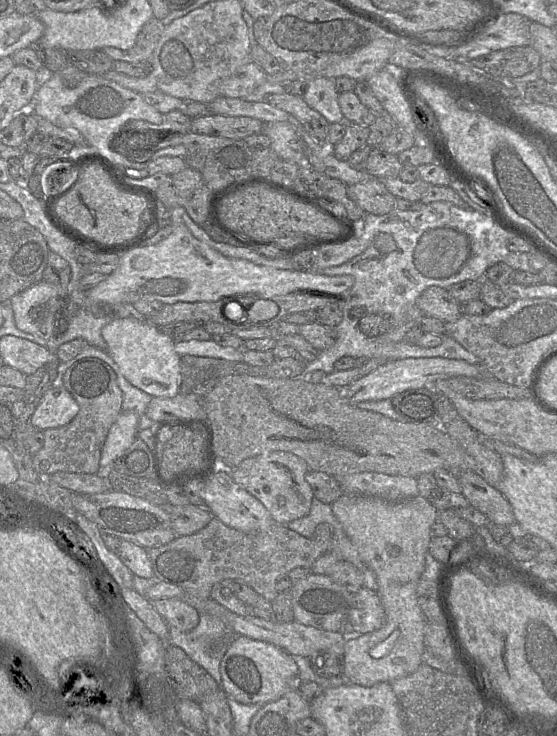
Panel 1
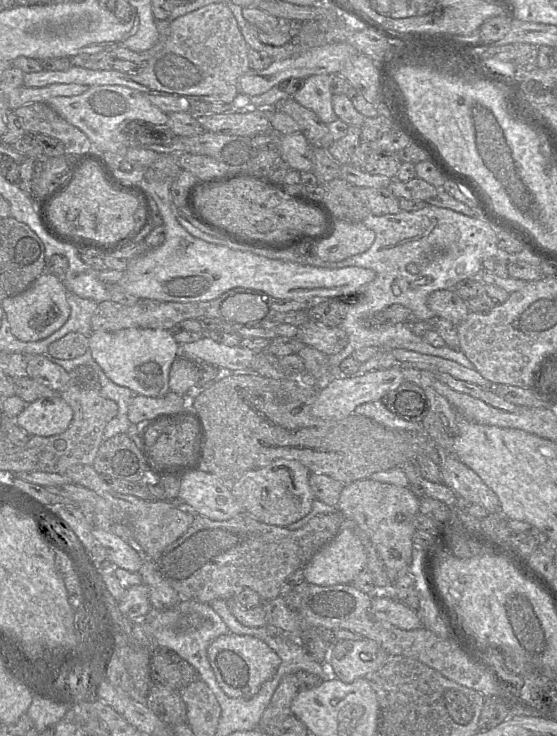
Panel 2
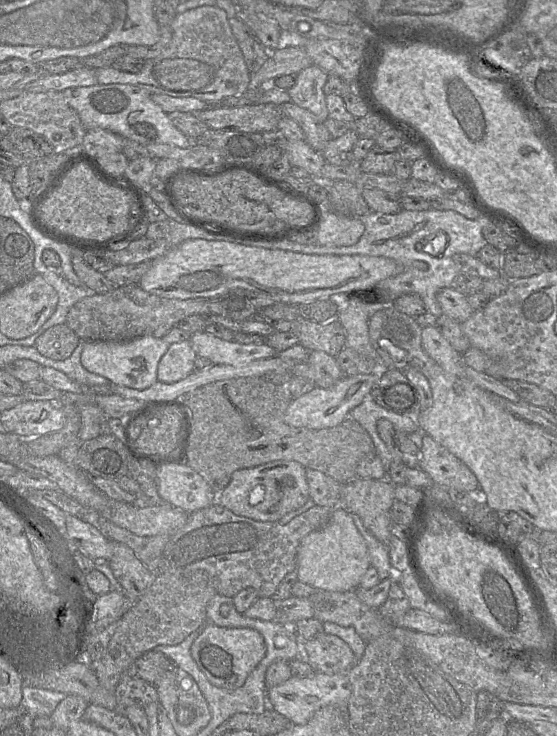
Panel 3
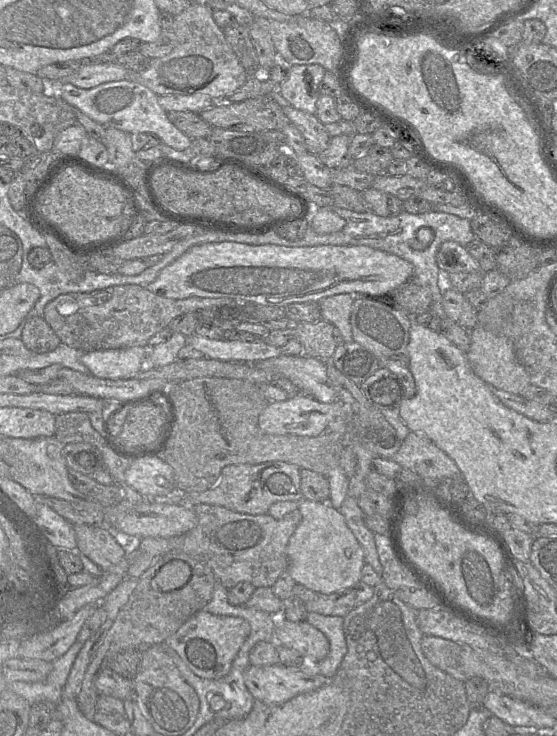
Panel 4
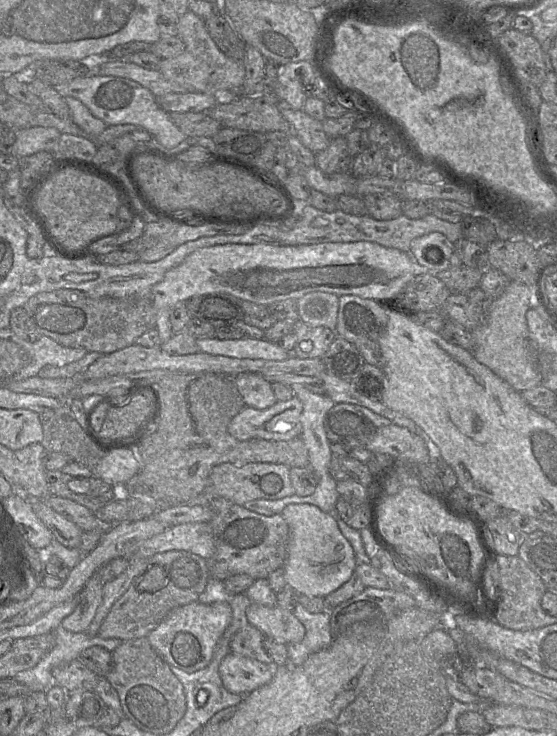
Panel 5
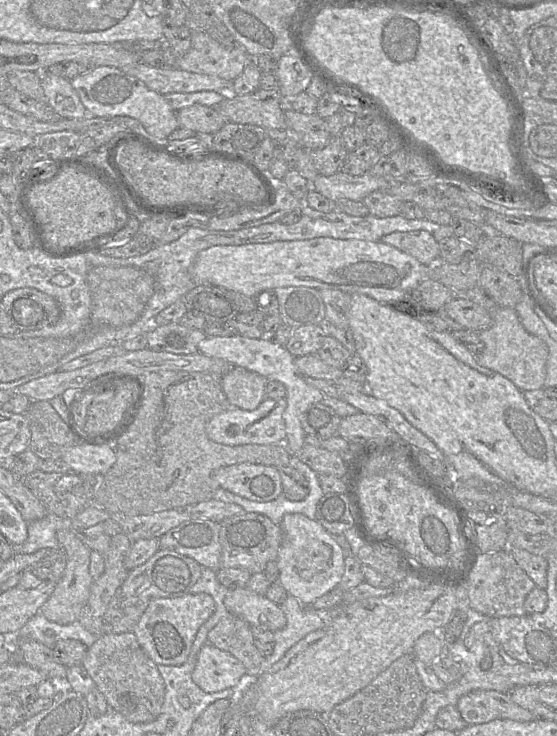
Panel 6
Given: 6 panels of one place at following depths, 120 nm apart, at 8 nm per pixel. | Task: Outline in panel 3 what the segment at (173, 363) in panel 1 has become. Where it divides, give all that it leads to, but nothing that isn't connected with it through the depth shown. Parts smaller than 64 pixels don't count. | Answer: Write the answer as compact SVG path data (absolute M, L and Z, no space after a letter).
M142 336L125 341L82 341L82 366L91 373L106 378L110 383L133 389L146 389L157 382L157 368L169 345L162 338Z

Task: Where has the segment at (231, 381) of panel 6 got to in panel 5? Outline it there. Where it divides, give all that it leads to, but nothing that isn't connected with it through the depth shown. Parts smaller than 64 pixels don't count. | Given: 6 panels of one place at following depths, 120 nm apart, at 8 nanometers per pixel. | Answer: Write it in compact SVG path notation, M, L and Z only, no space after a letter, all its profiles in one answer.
M243 372L232 377L247 407L263 410L278 401L271 383L263 375Z

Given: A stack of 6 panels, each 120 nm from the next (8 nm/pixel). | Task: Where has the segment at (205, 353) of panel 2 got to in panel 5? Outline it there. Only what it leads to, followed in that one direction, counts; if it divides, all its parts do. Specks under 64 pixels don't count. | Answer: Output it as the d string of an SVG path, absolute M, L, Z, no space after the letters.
M199 337L196 343L200 352L212 355L277 361L290 357L286 350L265 338L220 340L216 337Z

